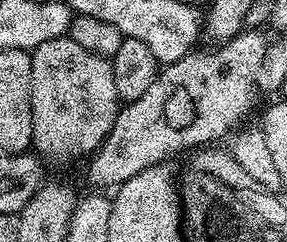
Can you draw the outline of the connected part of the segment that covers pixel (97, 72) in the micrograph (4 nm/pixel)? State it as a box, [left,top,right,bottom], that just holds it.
[31,34,118,161]

